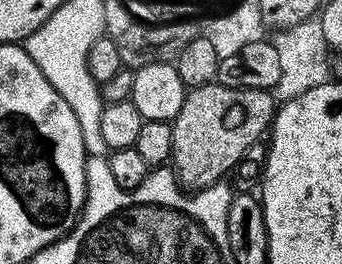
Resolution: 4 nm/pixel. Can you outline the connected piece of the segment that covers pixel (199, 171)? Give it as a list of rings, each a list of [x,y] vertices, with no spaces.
[[[217,82],[189,89],[184,98],[184,105],[180,108],[180,114],[171,123],[173,154],[170,164],[181,187],[190,194],[202,192],[208,186],[219,183],[223,178],[226,178],[226,175],[230,176],[241,160],[248,156],[251,151],[249,148],[261,136],[263,139],[267,135],[275,111],[275,97],[267,90],[233,88]]]

